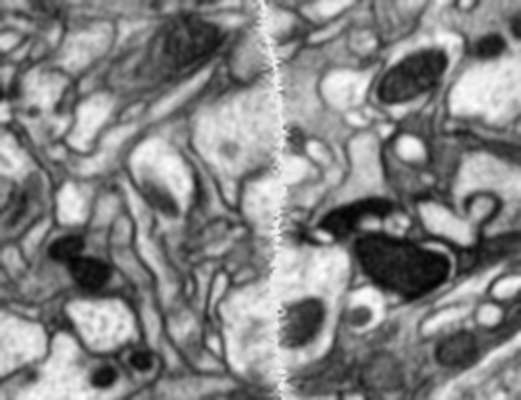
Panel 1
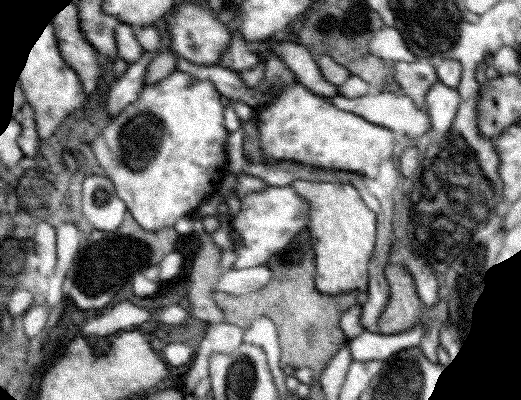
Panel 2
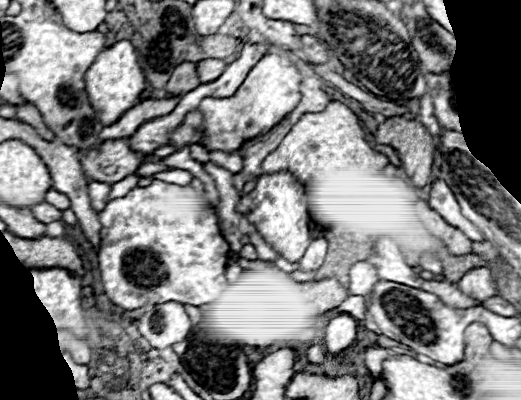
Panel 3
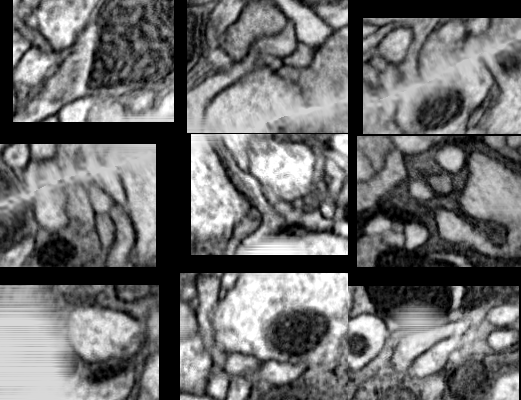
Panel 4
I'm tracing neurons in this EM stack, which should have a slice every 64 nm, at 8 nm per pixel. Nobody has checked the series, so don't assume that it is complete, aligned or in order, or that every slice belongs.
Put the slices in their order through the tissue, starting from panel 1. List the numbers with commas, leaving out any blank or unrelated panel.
1, 3, 2, 4

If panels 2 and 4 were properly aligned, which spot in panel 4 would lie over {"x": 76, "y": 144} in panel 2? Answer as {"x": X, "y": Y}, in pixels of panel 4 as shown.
{"x": 341, "y": 382}

